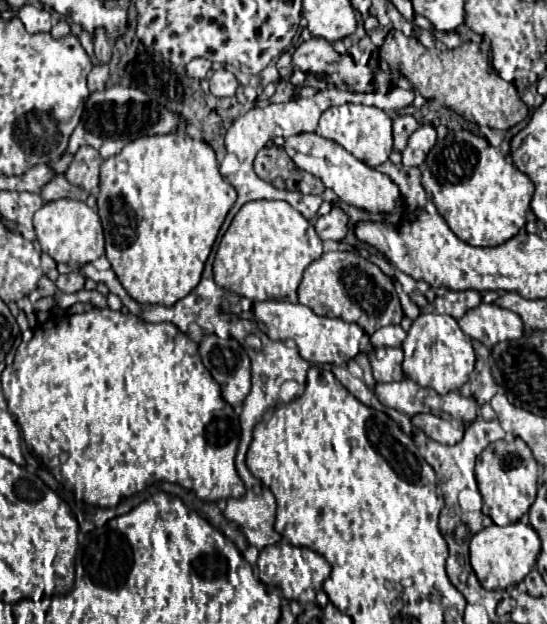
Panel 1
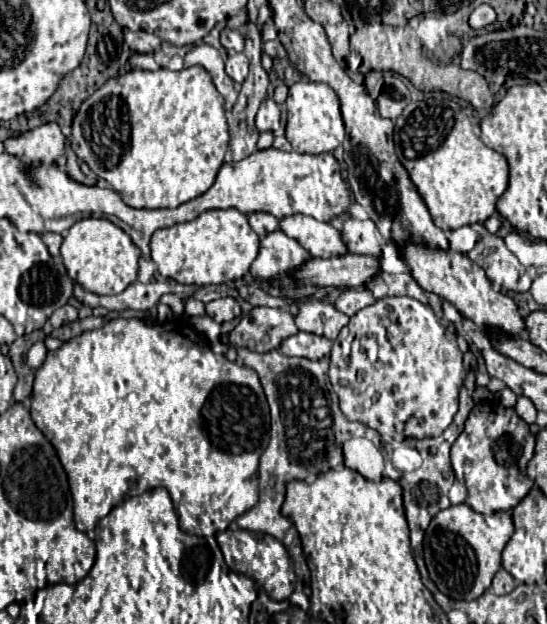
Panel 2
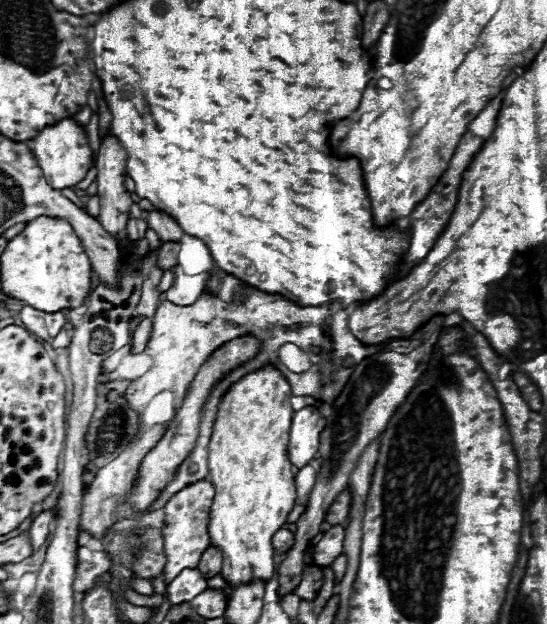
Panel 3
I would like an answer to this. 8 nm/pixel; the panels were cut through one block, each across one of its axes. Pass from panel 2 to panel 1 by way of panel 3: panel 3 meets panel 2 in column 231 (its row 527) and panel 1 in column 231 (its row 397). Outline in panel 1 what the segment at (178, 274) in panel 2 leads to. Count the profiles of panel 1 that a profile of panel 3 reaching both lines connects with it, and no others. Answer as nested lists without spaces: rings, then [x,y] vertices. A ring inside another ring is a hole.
[[[254,200],[244,204],[222,236],[216,260],[214,280],[224,290],[236,292],[254,302],[288,300],[298,302],[298,284],[306,266],[322,256],[322,240],[314,226],[288,202]]]

